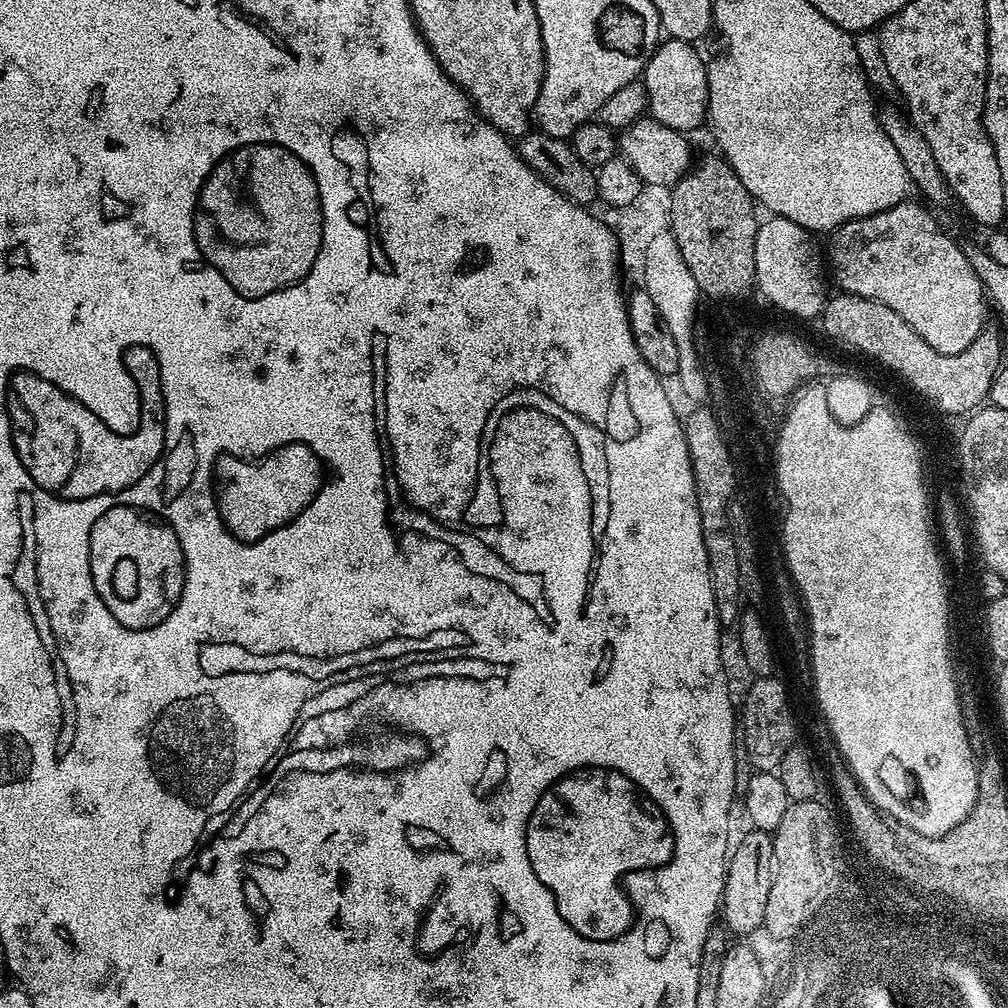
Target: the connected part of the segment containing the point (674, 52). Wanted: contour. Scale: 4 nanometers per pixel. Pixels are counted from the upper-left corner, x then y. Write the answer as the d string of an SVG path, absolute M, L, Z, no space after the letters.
M665 39L653 52L642 73L642 83L648 95L648 112L662 126L692 134L708 114L708 70L706 60L695 52L686 40Z

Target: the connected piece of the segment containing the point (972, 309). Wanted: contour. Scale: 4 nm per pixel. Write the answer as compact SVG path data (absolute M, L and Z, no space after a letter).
M903 200L898 206L835 229L828 252L826 248L830 276L836 279L841 293L861 296L894 310L938 354L962 354L986 327L985 288L966 262L963 247L940 229L923 203L914 201Z

